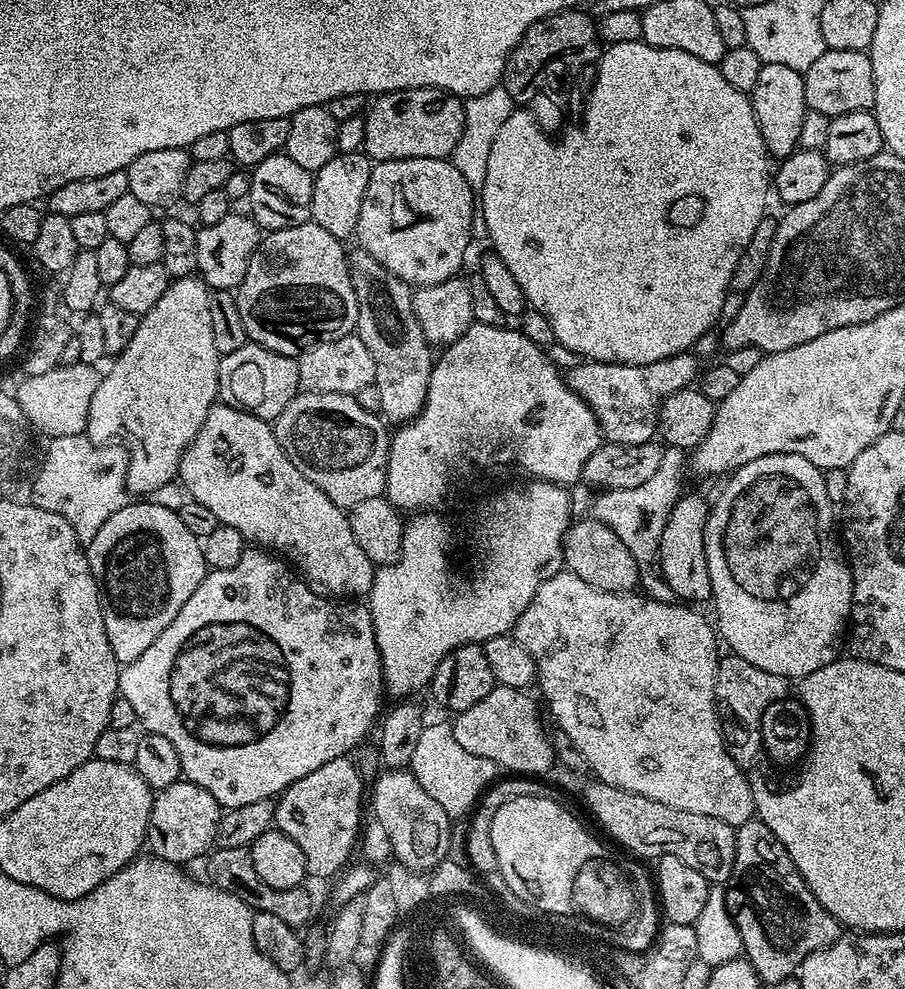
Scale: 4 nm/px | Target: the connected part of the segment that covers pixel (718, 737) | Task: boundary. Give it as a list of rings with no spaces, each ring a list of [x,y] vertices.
[[[562,570],[558,574],[554,574],[554,578],[550,578],[546,582],[542,582],[542,586],[538,586],[538,594],[534,594],[534,598],[530,602],[530,606],[526,606],[526,610],[518,618],[516,627],[514,629],[514,635],[518,642],[522,642],[522,646],[526,646],[526,650],[530,650],[530,658],[534,658],[536,663],[536,678],[538,681],[538,689],[544,695],[544,700],[548,703],[548,712],[556,719],[558,727],[564,731],[564,736],[571,747],[577,748],[579,753],[585,758],[587,767],[590,769],[591,775],[597,780],[606,782],[610,786],[615,788],[621,788],[622,790],[630,790],[634,794],[642,794],[642,798],[654,798],[654,802],[662,802],[662,806],[674,806],[674,810],[690,810],[690,814],[706,814],[710,818],[722,818],[722,822],[733,826],[739,826],[745,824],[747,820],[753,819],[756,807],[754,806],[754,788],[753,785],[748,785],[748,780],[744,777],[742,769],[736,765],[734,757],[728,753],[728,748],[724,745],[724,739],[726,739],[725,733],[720,727],[720,721],[716,714],[716,699],[712,691],[714,690],[714,678],[716,677],[716,666],[718,663],[718,655],[716,656],[716,644],[718,645],[718,632],[715,627],[704,616],[699,616],[695,612],[695,607],[685,606],[680,602],[671,602],[667,604],[664,600],[651,600],[648,596],[636,596],[637,594],[629,594],[627,592],[603,592],[598,590],[594,586],[590,586],[590,582],[582,582],[582,578],[578,578],[572,572]]]

